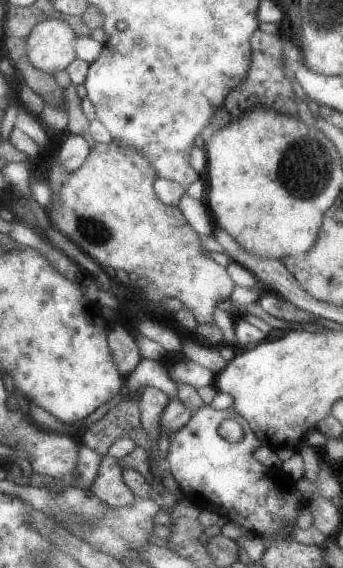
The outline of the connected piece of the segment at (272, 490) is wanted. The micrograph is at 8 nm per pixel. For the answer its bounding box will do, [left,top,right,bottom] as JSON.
[162,404,306,534]

